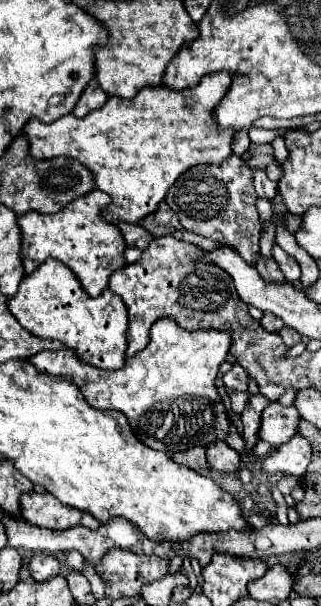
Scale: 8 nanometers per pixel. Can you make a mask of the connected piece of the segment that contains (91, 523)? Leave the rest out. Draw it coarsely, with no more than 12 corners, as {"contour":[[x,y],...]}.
{"contour":[[49,493],[21,495],[21,517],[63,531],[99,529],[87,511],[63,505]]}

